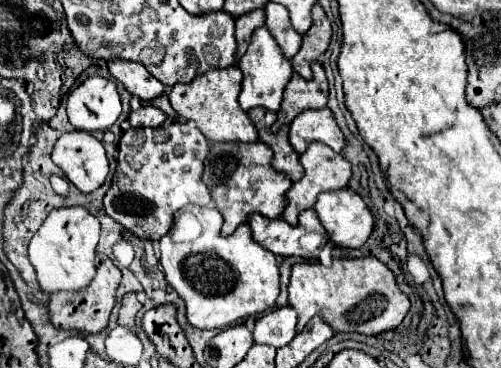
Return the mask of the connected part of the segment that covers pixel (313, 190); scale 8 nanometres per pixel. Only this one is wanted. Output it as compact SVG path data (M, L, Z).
M312 142L308 146L308 150L300 156L300 164L304 166L304 176L302 176L302 180L294 182L292 188L286 192L286 208L282 212L282 218L290 226L298 224L298 214L302 210L308 210L308 208L314 206L316 196L320 192L324 192L324 190L342 190L342 188L346 188L346 184L352 176L350 162L344 160L338 152L332 152L332 148L328 148L326 144L320 144L320 142Z

